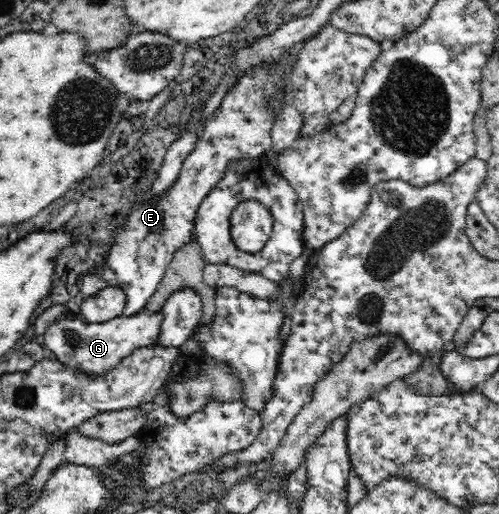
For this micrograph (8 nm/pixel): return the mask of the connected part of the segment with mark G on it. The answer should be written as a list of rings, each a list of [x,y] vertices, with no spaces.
[[[163,308],[142,311],[134,317],[122,315],[102,323],[82,322],[82,319],[60,315],[51,321],[41,335],[41,342],[48,355],[86,372],[103,372],[112,369],[117,363],[135,349],[155,346],[160,343],[162,325],[166,319]]]

